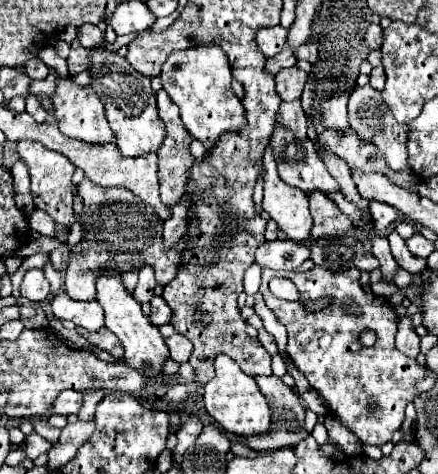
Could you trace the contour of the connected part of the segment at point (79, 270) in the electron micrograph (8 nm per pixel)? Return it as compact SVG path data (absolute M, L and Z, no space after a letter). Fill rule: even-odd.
M84 178L76 186L76 194L82 198L82 204L84 204L84 208L80 212L80 218L78 218L80 226L84 228L84 236L72 248L70 262L68 262L68 268L66 268L64 286L66 286L66 292L72 300L82 300L82 302L94 300L94 296L96 296L96 278L100 274L106 274L106 272L124 274L124 272L140 270L142 266L152 266L158 284L166 286L176 278L178 268L180 268L182 252L188 248L188 240L180 238L172 248L166 250L164 244L162 244L162 220L160 220L160 216L156 216L152 206L144 204L136 194L128 192L126 188L100 188L94 182L90 182L88 178Z

